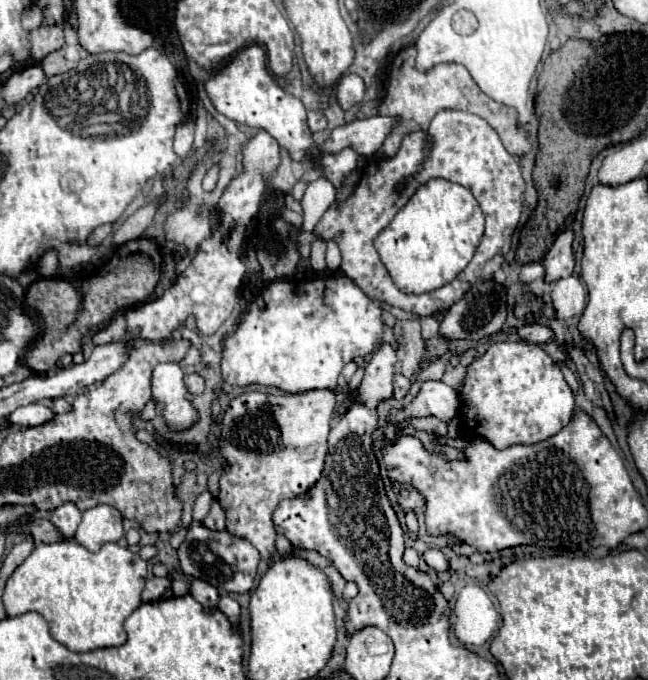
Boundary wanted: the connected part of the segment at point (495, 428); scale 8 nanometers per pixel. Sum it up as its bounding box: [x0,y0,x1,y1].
[461,340,573,448]

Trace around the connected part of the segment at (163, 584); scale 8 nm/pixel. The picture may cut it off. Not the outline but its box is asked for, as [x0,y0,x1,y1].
[143,578,171,602]

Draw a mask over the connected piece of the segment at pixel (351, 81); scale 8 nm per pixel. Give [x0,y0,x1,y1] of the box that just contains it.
[337,74,365,110]

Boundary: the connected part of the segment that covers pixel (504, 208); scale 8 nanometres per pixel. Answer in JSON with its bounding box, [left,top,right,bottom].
[315,110,525,316]

